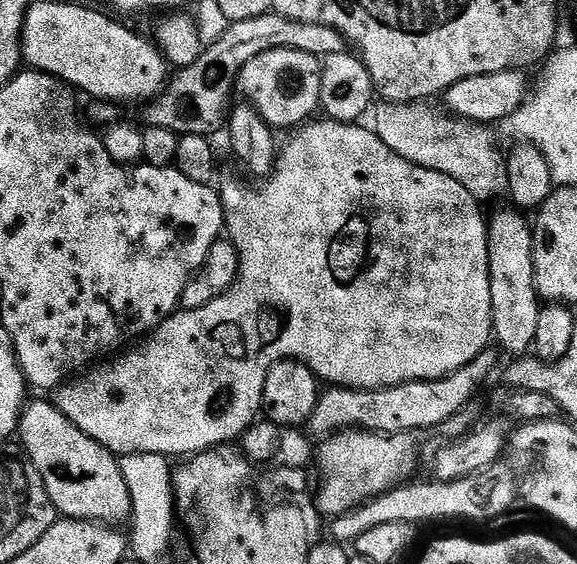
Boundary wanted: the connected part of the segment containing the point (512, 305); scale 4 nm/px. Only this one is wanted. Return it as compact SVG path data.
M508 208L509 210L501 210L488 223L489 227L489 275L491 276L491 304L493 305L493 333L496 341L501 341L500 349L506 350L509 356L525 356L532 351L533 341L535 340L535 327L539 324L539 312L542 308L542 303L539 301L537 285L535 284L535 268L533 267L533 228L528 218L524 213L518 212L516 209Z

